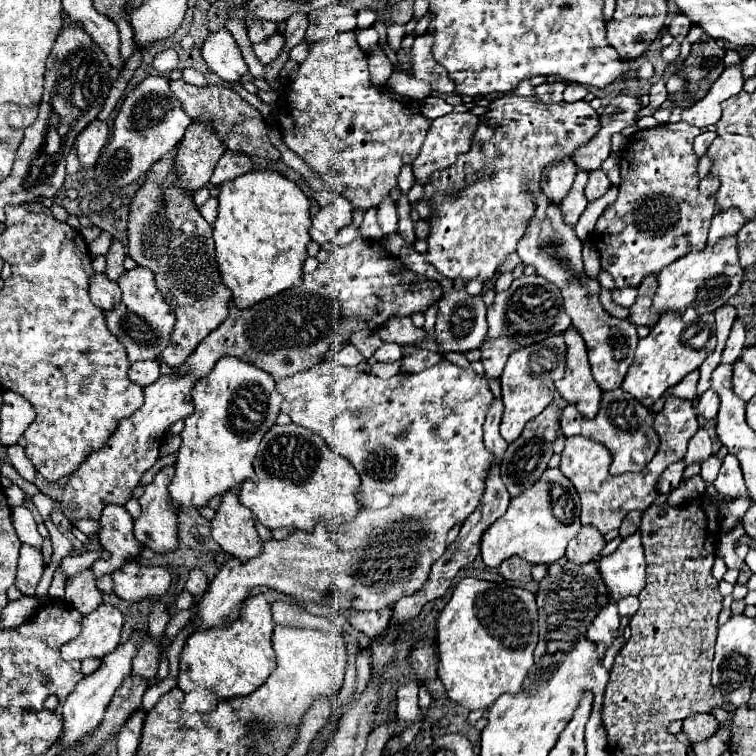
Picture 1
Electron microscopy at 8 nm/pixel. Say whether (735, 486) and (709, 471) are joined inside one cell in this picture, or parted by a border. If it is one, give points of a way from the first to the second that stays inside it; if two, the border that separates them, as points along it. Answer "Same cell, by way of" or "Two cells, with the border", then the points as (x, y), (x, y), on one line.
Two cells, with the border (718, 493), (714, 486), (714, 480), (718, 477), (722, 461)

